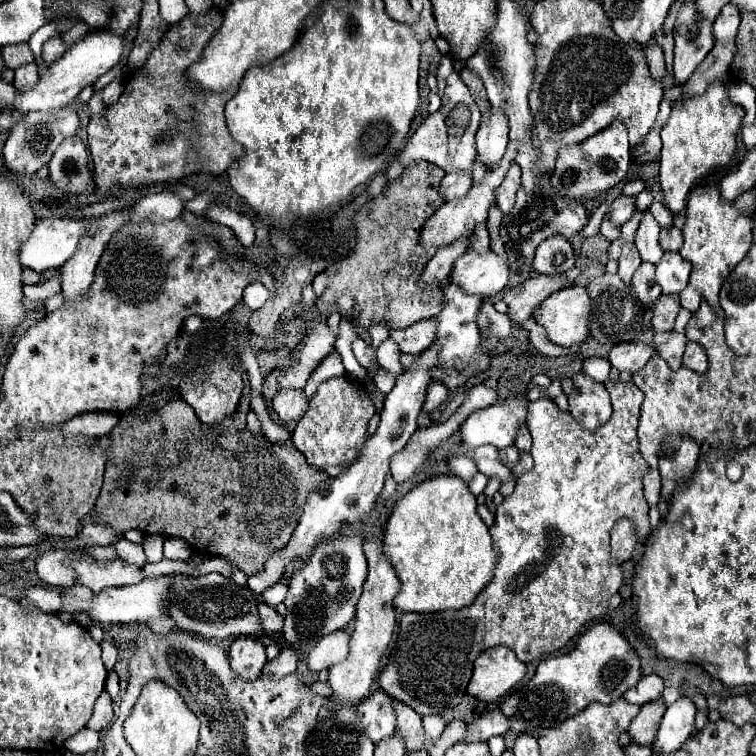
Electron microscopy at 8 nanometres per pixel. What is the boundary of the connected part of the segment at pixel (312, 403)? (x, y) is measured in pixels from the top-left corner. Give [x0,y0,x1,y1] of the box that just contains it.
[293,376,375,468]

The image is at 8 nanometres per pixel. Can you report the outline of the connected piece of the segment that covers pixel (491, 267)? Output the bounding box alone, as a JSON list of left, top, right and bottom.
[449,250,507,298]

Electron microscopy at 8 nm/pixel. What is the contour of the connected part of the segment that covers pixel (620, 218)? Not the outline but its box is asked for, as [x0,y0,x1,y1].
[607,196,635,226]

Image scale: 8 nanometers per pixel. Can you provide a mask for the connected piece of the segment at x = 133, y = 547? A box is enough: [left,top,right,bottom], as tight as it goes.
[113,538,147,566]

